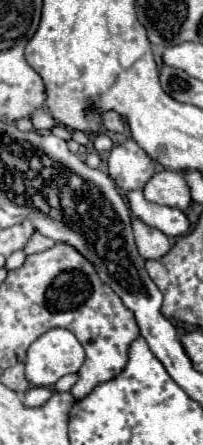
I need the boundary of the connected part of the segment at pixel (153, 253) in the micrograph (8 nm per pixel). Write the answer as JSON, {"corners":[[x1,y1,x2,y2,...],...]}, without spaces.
{"corners":[[138,218,132,220,132,228,134,228,134,240,138,246,138,252,144,260,160,260,170,252,172,240,164,236,160,230,144,224]]}

